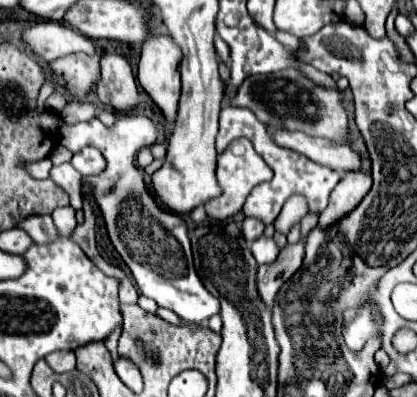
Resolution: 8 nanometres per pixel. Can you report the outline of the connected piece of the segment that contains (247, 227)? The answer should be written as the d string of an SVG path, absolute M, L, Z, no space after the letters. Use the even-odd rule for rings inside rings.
M246 217L244 219L244 225L242 225L242 229L244 229L244 239L248 241L248 243L252 243L254 239L258 239L262 233L264 233L264 223L260 221L260 219L256 219L256 217Z

